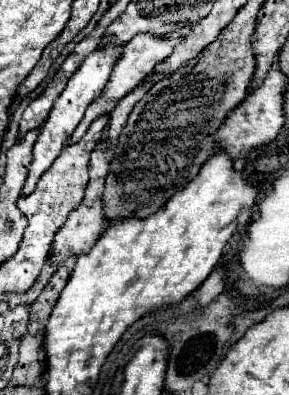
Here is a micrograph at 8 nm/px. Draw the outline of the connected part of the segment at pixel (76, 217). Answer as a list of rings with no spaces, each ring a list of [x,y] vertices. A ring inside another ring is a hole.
[[[110,147],[106,151],[92,151],[90,157],[90,181],[86,187],[84,201],[78,209],[70,213],[70,219],[56,231],[52,251],[50,251],[50,261],[54,265],[62,265],[70,255],[82,255],[88,253],[94,243],[98,241],[98,235],[104,231],[106,223],[102,223],[102,193],[104,193],[104,179],[108,175],[108,165],[110,165]]]

